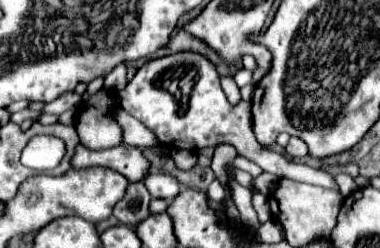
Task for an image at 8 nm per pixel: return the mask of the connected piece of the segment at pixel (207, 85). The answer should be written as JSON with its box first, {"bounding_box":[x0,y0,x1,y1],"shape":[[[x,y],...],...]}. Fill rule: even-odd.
{"bounding_box":[117,52,337,188],"shape":[[[175,52],[157,60],[147,60],[127,84],[125,90],[117,94],[119,106],[129,112],[133,118],[143,122],[165,146],[201,150],[217,144],[231,144],[241,156],[261,166],[265,172],[271,172],[279,178],[291,178],[307,184],[317,184],[323,188],[337,188],[331,174],[313,170],[303,164],[295,164],[283,158],[277,152],[263,148],[252,130],[251,103],[240,101],[231,104],[219,84],[219,74],[215,64],[199,52]]]}

